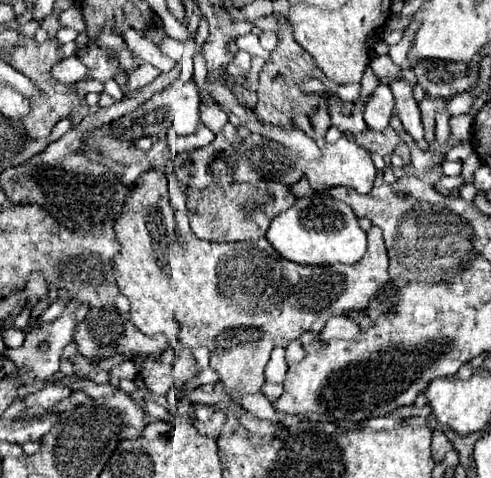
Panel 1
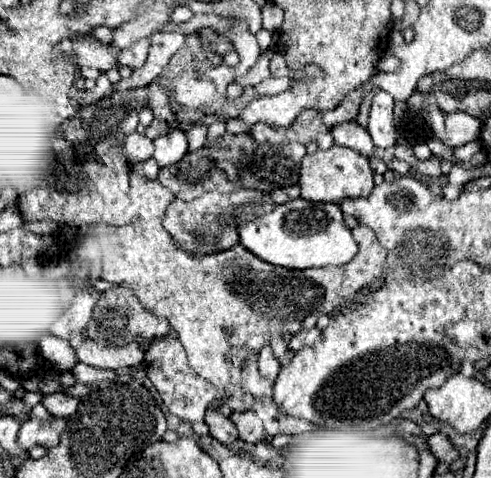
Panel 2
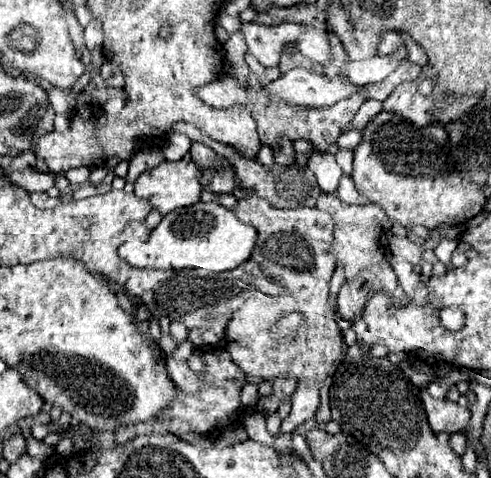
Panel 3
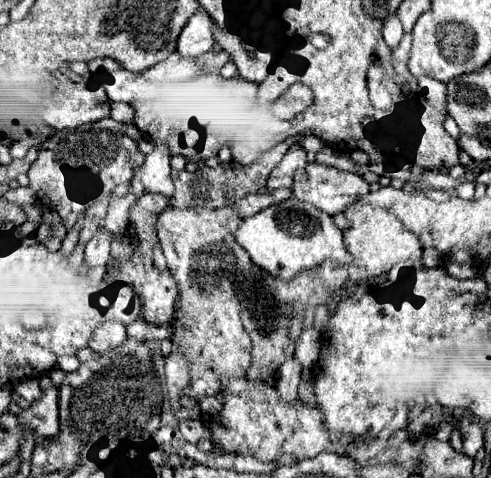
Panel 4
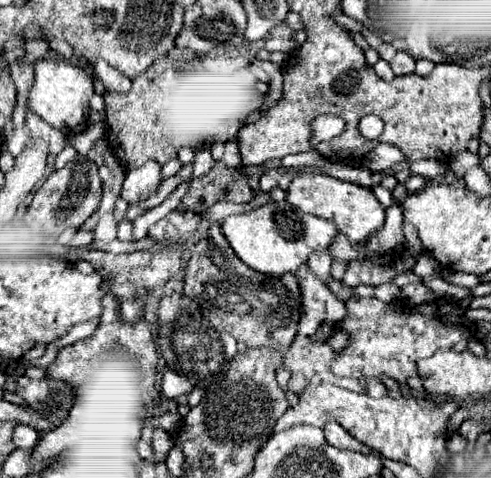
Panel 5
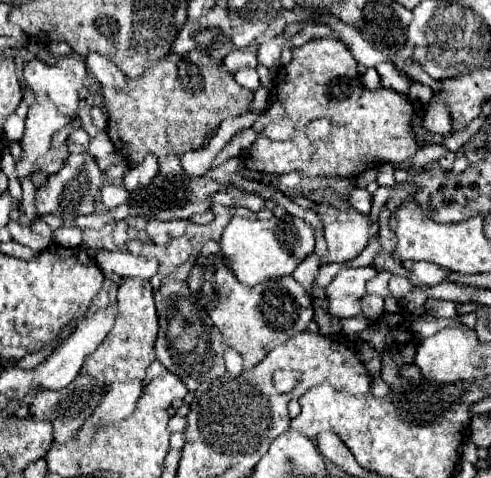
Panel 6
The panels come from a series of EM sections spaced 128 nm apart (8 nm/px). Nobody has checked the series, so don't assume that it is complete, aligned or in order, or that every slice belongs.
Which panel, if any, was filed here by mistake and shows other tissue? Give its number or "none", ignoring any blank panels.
none

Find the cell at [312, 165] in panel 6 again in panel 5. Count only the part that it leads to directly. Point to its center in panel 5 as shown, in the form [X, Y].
[327, 78]

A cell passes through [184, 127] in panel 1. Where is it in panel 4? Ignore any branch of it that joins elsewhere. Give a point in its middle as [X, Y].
[156, 175]

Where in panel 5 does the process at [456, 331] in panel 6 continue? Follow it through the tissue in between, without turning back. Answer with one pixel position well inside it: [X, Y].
[460, 374]

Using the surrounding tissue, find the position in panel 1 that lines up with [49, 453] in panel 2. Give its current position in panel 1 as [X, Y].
[29, 445]

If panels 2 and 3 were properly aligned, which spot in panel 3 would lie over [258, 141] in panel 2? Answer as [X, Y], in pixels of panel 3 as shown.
[237, 145]

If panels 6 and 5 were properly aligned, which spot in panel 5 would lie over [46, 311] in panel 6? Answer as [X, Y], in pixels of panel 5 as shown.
[30, 315]

